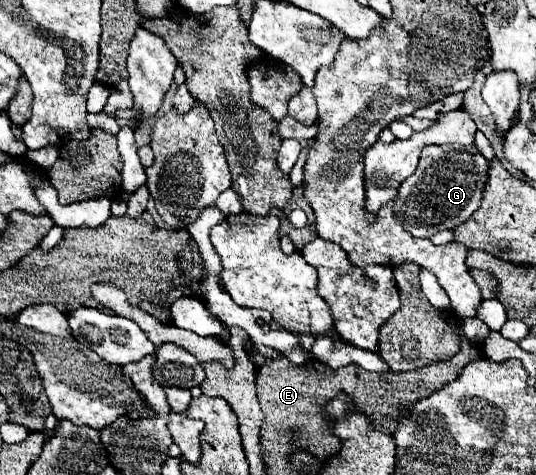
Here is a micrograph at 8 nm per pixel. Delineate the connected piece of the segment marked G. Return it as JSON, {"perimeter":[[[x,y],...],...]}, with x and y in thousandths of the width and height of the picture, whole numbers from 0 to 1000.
{"perimeter":[[[795,305],[776,360],[743,398],[735,457],[772,499],[806,499],[817,486],[847,482],[896,436],[907,377],[910,347],[888,309],[851,314],[847,305]]]}

